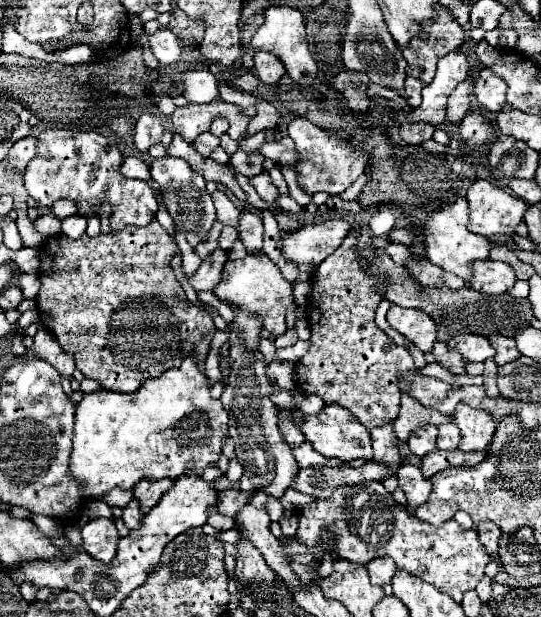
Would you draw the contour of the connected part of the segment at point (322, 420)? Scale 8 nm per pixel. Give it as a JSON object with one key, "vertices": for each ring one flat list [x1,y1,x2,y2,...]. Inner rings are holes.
{"vertices":[[336,403,324,405,320,413,316,415,304,415,304,413,290,413,290,421,296,423,296,427,304,433,306,441,324,457,336,457,340,461,354,461,354,459,372,459,372,441,368,429,346,409]]}

